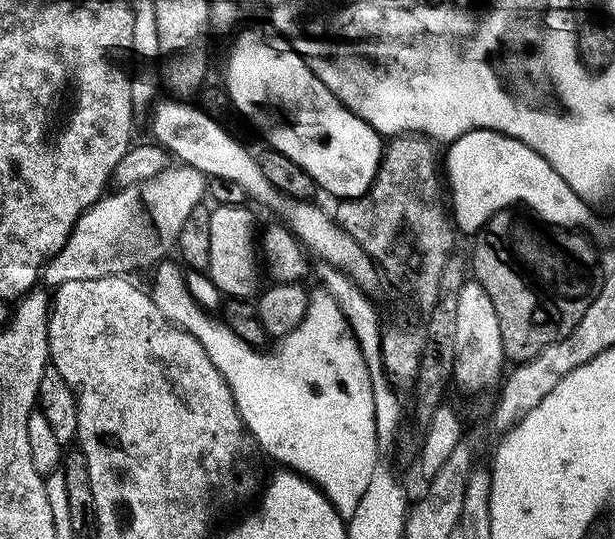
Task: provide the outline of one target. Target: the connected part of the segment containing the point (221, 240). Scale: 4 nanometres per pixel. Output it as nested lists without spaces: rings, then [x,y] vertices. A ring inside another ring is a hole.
[[[216,205],[209,215],[210,225],[210,259],[208,260],[207,276],[215,284],[216,288],[226,297],[249,298],[253,292],[258,291],[257,286],[257,264],[259,268],[259,258],[257,255],[257,230],[255,234],[255,218],[246,205]]]

